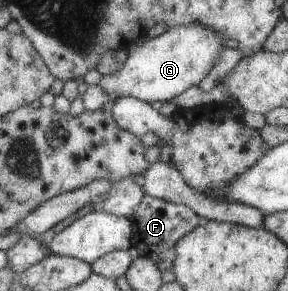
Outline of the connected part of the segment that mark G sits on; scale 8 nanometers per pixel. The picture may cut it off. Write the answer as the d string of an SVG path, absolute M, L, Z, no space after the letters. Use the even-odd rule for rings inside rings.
M191 22L191 24L185 24L185 26L173 26L157 37L145 40L143 44L135 46L131 52L126 54L119 70L111 72L111 74L101 75L98 85L108 98L113 98L113 100L121 97L133 97L146 104L155 102L155 100L169 102L171 98L185 92L185 89L188 89L189 86L197 86L205 78L205 74L211 70L217 54L221 54L221 52L223 52L221 38L211 28L197 26L197 22Z

